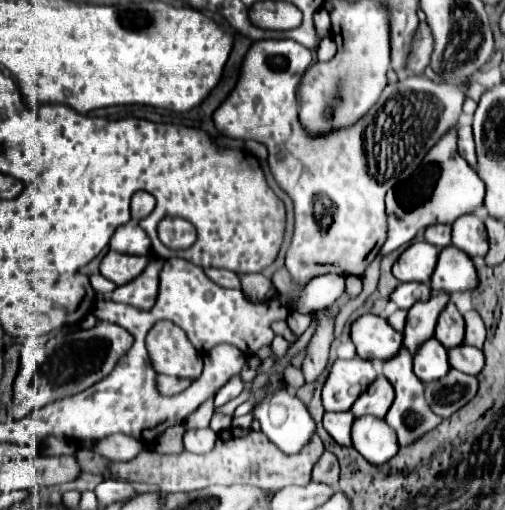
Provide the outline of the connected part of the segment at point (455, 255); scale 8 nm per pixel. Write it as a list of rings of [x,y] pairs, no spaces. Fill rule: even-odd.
[[[448,246],[438,256],[438,266],[432,274],[432,290],[434,292],[460,292],[476,288],[476,268],[468,254],[456,250],[456,246]]]

